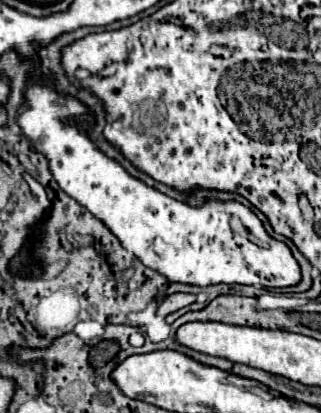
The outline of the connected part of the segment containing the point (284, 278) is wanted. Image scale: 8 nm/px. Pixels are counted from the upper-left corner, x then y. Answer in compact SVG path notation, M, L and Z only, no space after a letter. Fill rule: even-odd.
M52 75L32 77L24 97L26 107L16 123L30 141L30 149L48 161L48 171L58 187L100 219L120 239L122 247L134 253L146 267L162 273L172 283L198 287L226 283L284 289L300 283L300 265L290 247L270 237L262 219L248 205L226 201L224 207L230 215L212 215L208 203L191 207L134 179L88 137L94 115L76 97L54 91Z

